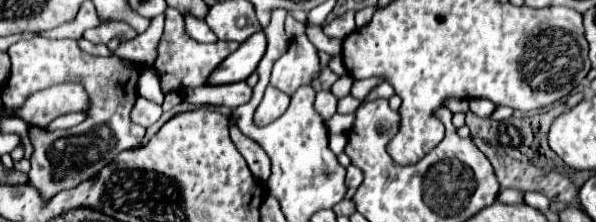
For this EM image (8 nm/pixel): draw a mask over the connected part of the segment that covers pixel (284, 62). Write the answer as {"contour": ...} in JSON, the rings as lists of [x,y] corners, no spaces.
{"contour":[[[301,34],[297,38],[291,38],[287,52],[275,62],[271,72],[271,86],[293,96],[299,86],[313,82],[319,78],[319,74],[319,50],[313,46],[307,34]]]}

